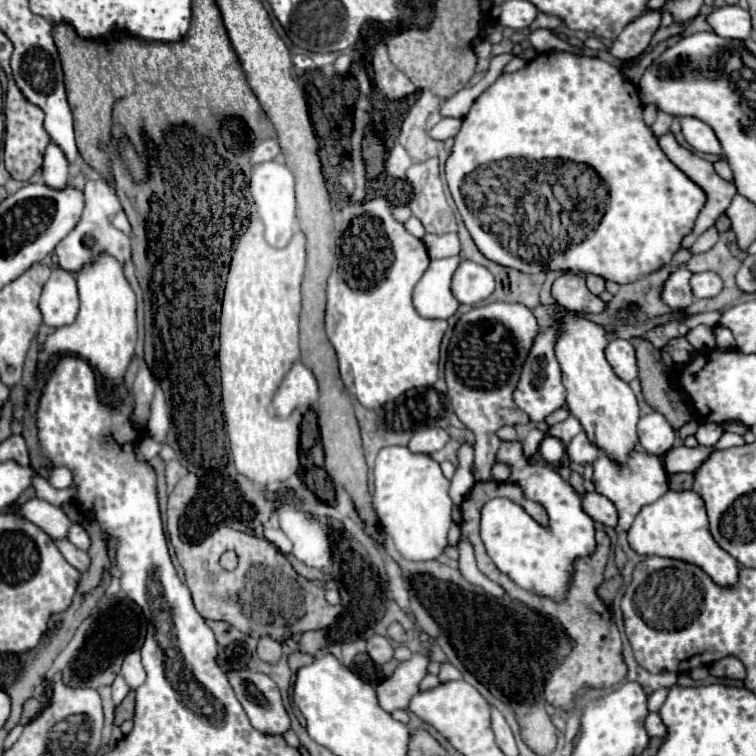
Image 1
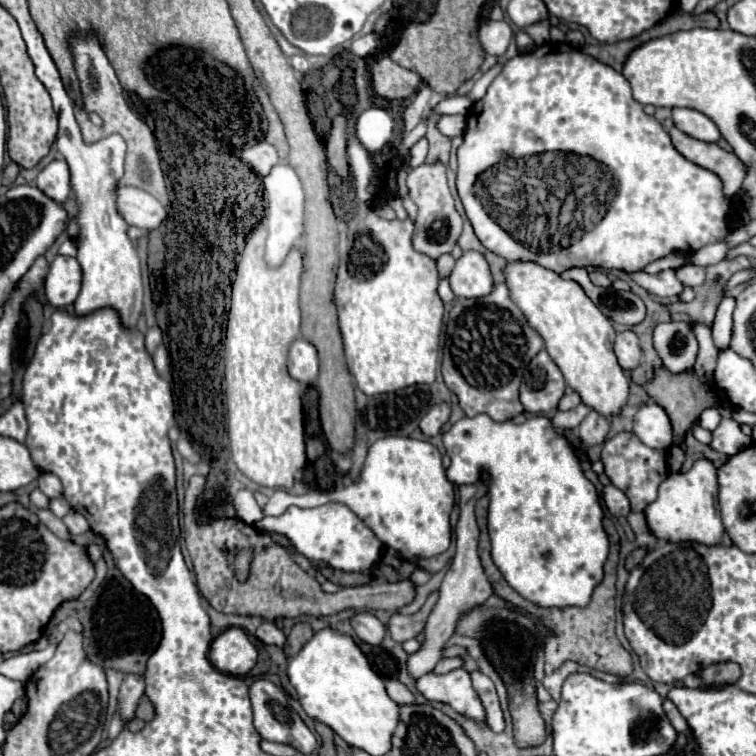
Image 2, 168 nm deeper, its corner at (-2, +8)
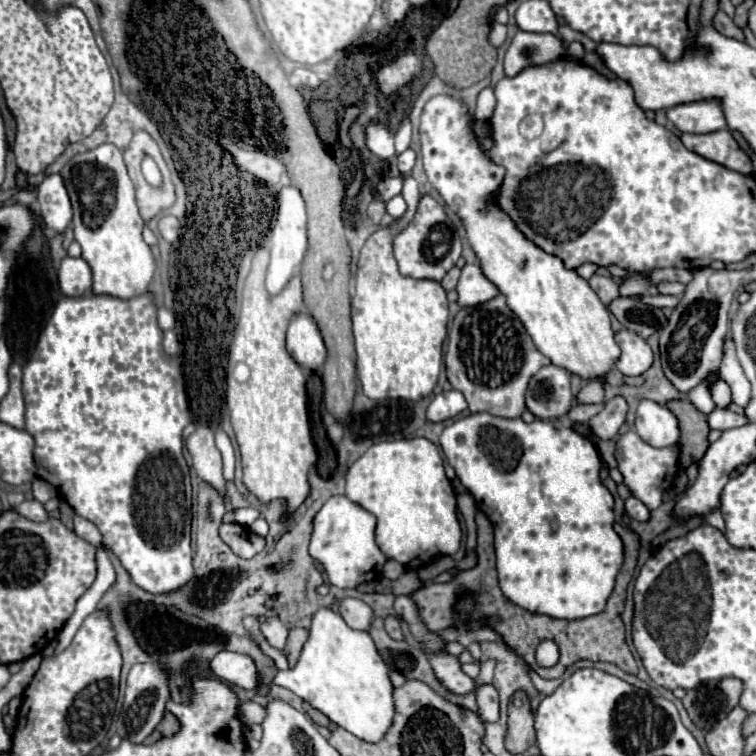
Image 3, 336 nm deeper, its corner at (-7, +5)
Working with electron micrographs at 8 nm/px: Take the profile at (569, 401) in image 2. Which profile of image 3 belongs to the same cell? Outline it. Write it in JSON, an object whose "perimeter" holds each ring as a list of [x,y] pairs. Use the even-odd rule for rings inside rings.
{"perimeter":[[[589,381],[577,395],[577,403],[587,405],[587,403],[603,403],[603,383],[601,381]]]}

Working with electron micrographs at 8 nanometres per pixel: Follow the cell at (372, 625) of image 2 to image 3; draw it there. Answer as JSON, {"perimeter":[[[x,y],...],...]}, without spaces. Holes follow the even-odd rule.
{"perimeter":[[[343,599],[339,603],[339,613],[351,629],[369,631],[373,623],[373,609],[359,599]]]}

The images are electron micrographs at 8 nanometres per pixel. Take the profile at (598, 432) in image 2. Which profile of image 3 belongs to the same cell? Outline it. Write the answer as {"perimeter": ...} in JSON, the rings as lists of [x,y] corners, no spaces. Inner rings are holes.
{"perimeter":[[[615,397],[611,401],[607,401],[603,405],[603,411],[597,413],[591,421],[589,427],[593,431],[593,435],[601,441],[609,441],[617,435],[619,427],[625,421],[625,413],[627,413],[627,403],[621,397]]]}

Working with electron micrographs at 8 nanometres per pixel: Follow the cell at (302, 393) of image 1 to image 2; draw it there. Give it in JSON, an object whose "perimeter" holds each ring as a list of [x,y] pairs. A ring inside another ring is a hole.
{"perimeter":[[[296,338],[288,350],[288,372],[302,384],[312,384],[318,376],[318,354],[316,348],[304,340]]]}

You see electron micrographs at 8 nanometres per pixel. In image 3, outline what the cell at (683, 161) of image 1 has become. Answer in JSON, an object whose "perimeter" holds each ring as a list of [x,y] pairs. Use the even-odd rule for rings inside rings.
{"perimeter":[[[721,129],[719,133],[707,133],[707,135],[683,133],[681,141],[689,151],[699,153],[709,161],[715,161],[741,175],[751,175],[751,159],[739,149],[739,145],[735,143],[733,135],[727,129]]]}

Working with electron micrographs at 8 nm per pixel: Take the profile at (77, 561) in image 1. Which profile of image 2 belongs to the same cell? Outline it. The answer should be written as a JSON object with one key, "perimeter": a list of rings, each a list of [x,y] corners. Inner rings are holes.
{"perimeter":[[[36,510],[36,516],[38,516],[38,520],[40,520],[48,530],[52,530],[58,538],[62,538],[62,540],[68,540],[68,538],[70,538],[64,522],[62,522],[58,516],[54,516],[50,510]]]}

